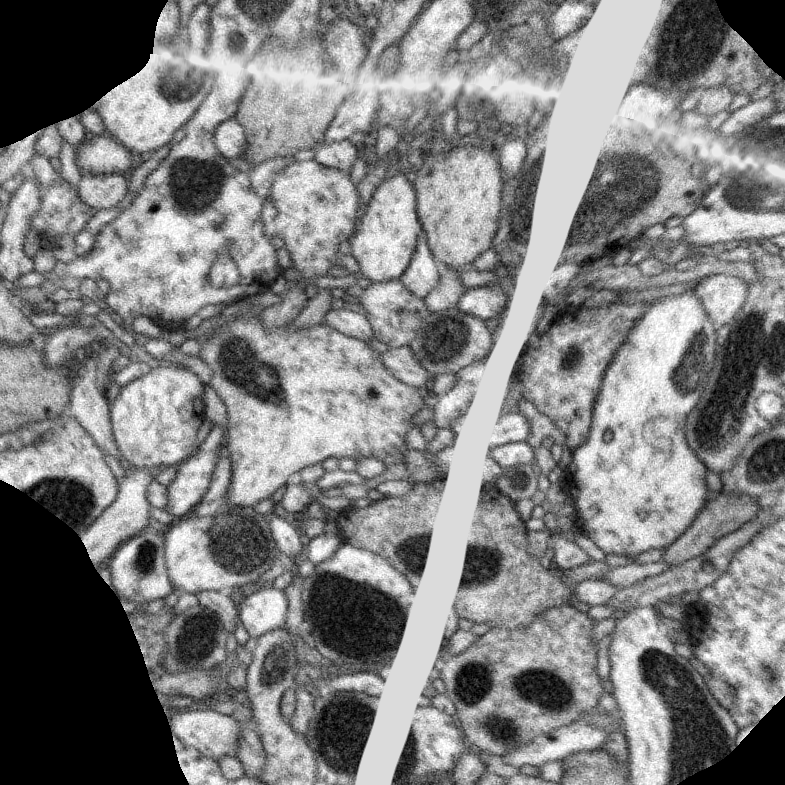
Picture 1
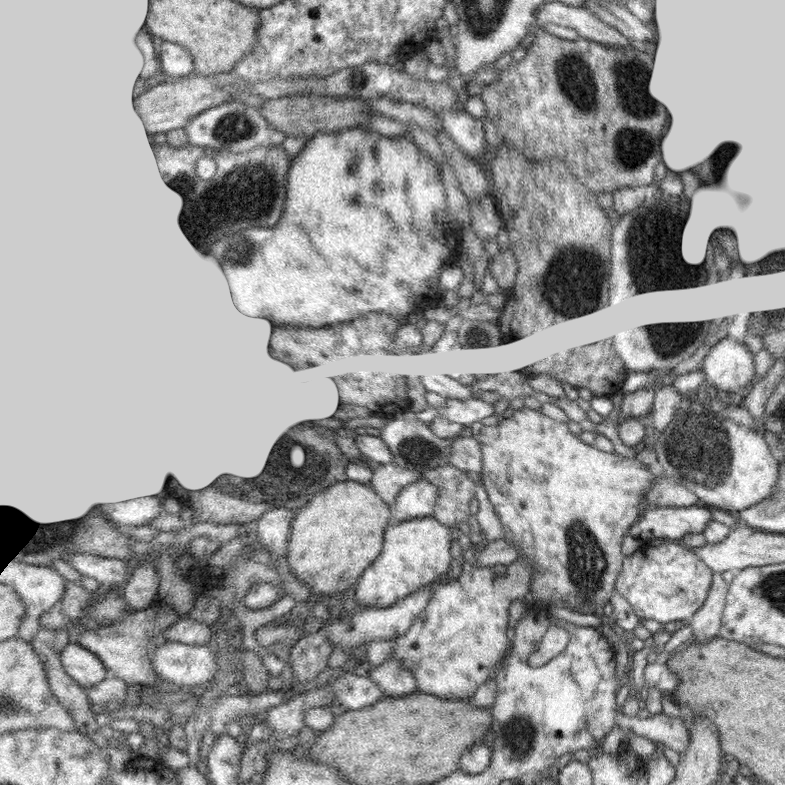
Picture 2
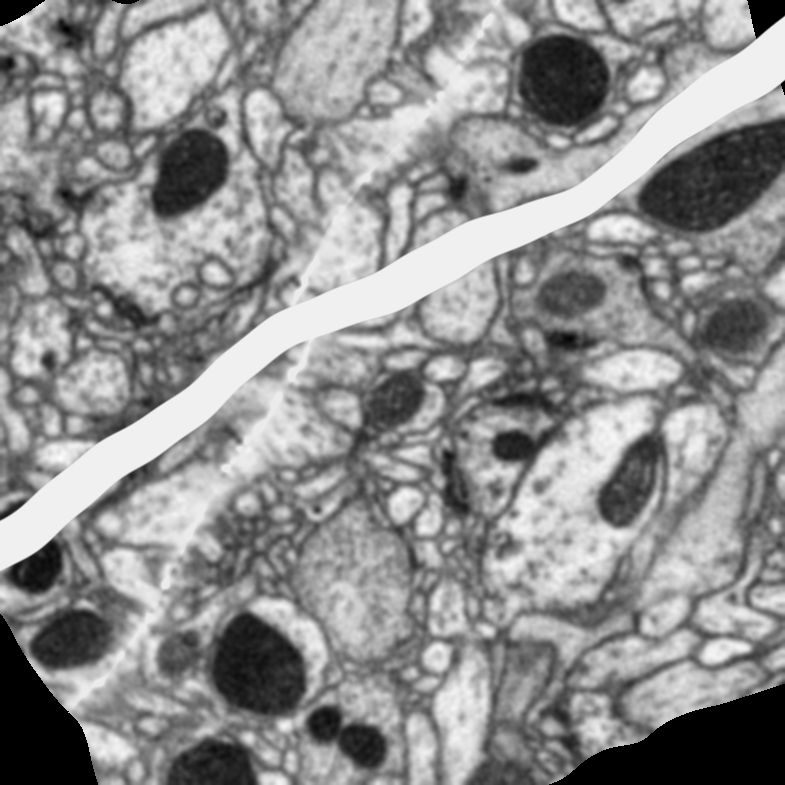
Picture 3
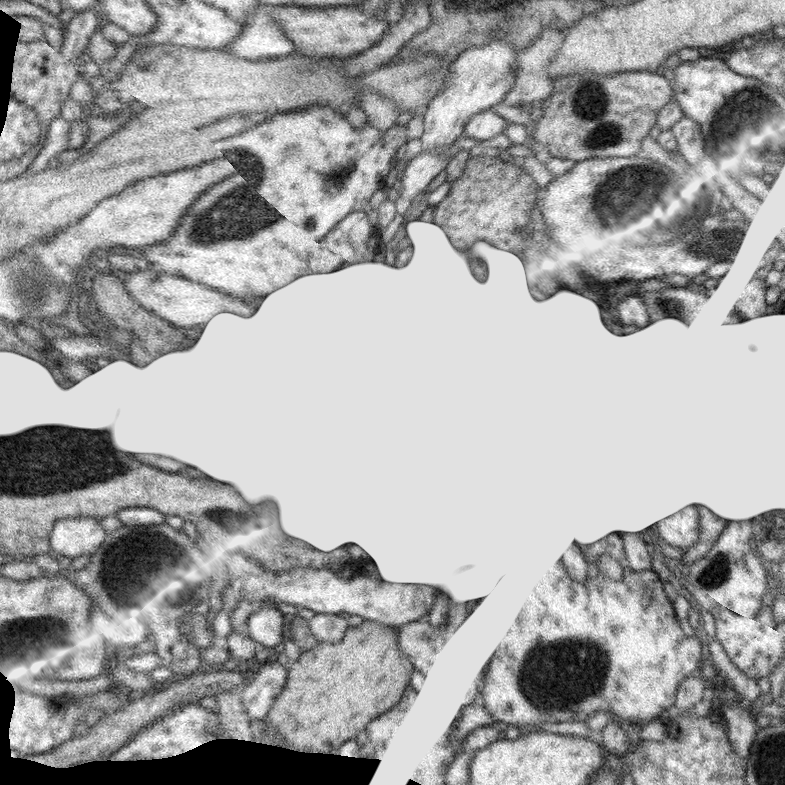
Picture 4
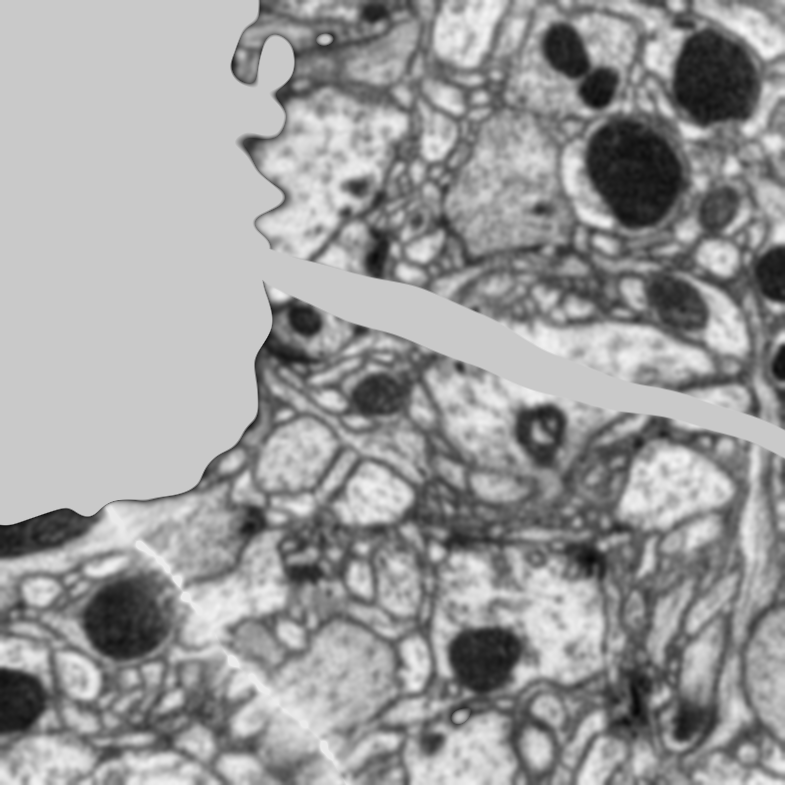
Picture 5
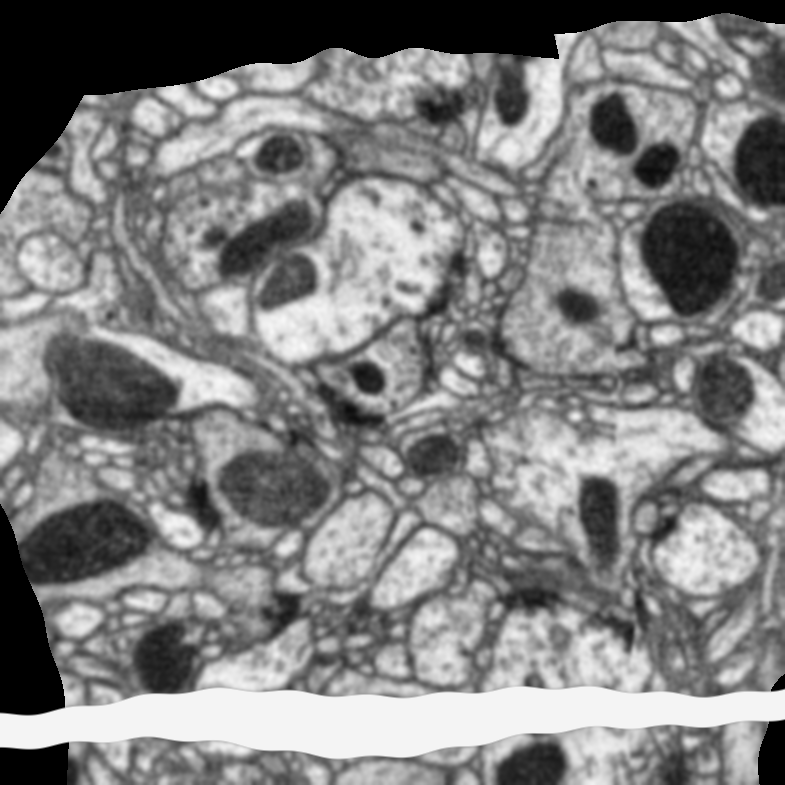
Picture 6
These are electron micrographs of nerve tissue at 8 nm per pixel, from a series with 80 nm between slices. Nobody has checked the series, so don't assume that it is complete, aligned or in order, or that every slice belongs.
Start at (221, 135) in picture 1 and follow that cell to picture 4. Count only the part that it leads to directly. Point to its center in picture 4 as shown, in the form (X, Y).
(431, 648)

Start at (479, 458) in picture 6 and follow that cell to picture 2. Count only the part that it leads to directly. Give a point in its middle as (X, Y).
(466, 452)

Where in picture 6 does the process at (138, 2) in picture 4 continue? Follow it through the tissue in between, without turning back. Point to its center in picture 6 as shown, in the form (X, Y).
(148, 113)

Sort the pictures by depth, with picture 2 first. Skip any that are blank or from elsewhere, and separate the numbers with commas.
2, 1, 6, 5, 3, 4

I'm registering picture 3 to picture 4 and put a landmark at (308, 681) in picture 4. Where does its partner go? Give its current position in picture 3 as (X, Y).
(379, 29)

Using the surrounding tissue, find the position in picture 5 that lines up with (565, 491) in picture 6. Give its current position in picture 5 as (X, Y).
(501, 436)

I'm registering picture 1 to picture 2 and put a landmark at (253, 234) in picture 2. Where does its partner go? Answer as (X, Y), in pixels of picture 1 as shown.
(690, 400)

